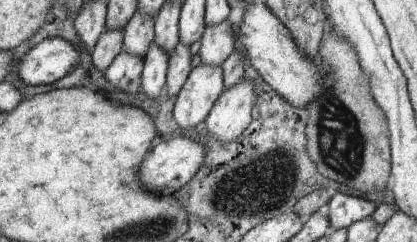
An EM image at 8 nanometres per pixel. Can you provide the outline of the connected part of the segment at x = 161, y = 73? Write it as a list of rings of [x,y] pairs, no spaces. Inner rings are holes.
[[[154,41],[151,42],[151,46],[144,56],[141,75],[140,85],[145,96],[155,99],[161,94],[166,83],[169,57],[170,54],[167,54],[163,48],[159,48]]]

